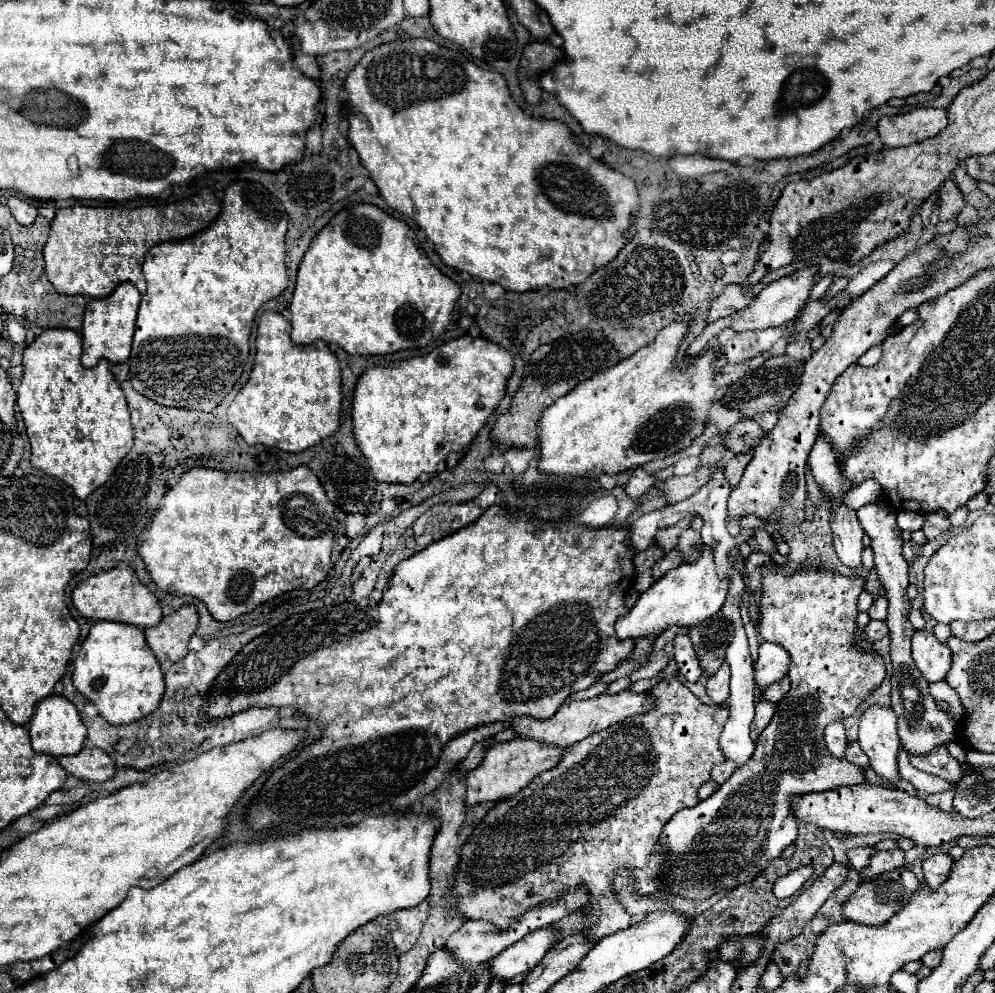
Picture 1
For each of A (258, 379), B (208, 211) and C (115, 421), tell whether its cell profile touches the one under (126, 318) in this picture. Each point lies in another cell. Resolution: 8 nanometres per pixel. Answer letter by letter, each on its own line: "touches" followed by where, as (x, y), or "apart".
A: apart
B: touches (116, 287)
C: touches (81, 355)

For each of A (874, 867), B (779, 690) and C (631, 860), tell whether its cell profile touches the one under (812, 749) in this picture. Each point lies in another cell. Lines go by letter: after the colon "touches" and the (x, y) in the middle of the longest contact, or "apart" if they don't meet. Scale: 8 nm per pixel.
A: apart
B: touches (789, 689)
C: touches (673, 815)

